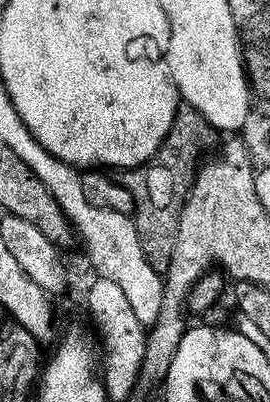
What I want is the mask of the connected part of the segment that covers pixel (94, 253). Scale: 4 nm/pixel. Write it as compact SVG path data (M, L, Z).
M76 168L71 170L71 179L65 179L65 183L44 183L44 186L52 191L55 201L65 207L70 220L83 219L83 231L90 235L87 255L95 271L93 273L116 283L129 295L130 303L142 324L154 323L161 309L163 278L145 259L139 245L136 220L117 210L120 208L87 202L81 190L80 172Z

